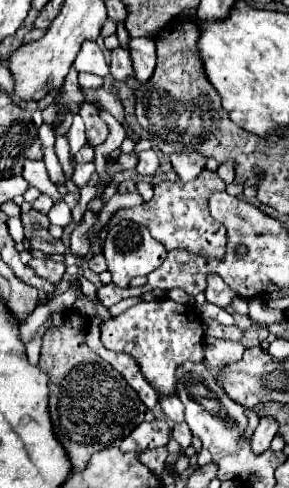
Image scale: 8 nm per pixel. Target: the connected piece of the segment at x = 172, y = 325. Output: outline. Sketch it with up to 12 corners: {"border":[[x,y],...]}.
{"border":[[171,299],[105,321],[101,341],[131,355],[157,395],[205,359],[203,321]]}

